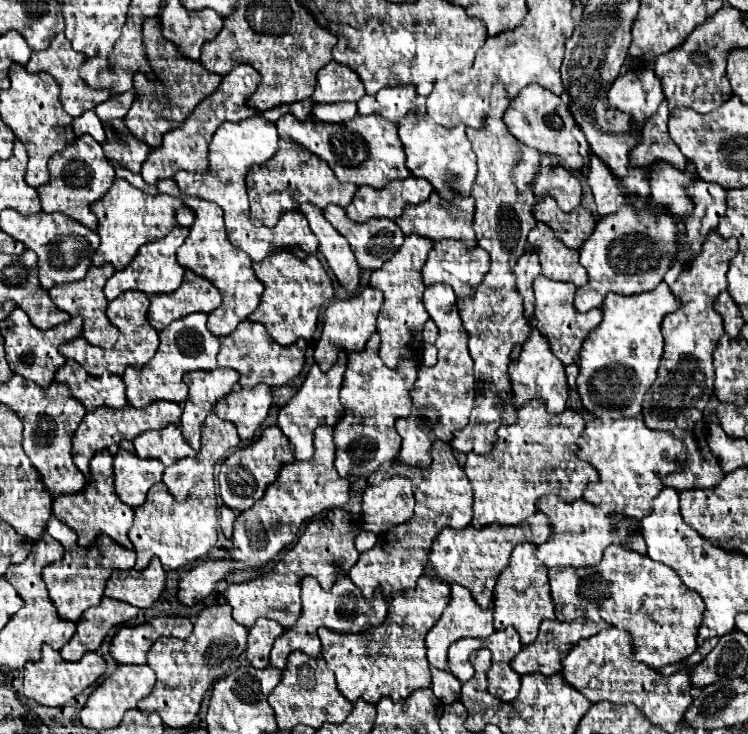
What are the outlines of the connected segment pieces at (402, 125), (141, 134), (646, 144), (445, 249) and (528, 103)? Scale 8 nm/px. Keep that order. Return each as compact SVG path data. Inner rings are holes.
M416 107L416 111L410 111L398 123L398 137L404 147L406 167L410 169L412 177L428 179L444 199L452 199L454 195L464 195L464 197L470 195L478 167L476 167L476 153L470 141L466 139L466 127L444 129L428 117L424 107ZM448 159L454 159L454 163L436 163Z
M146 19L144 21L142 43L144 43L148 63L160 81L146 81L142 75L136 75L134 91L138 93L138 99L130 107L124 121L126 121L128 129L138 139L144 139L150 147L158 147L162 143L162 135L176 129L184 119L188 119L188 115L196 109L196 105L200 101L204 101L206 95L212 95L218 89L222 77L218 77L214 73L206 73L198 61L184 59L178 53L176 45L172 45L164 39L160 25L158 25L158 19Z
M666 101L660 105L658 113L646 119L642 129L642 141L636 153L632 153L634 165L650 165L656 159L670 161L676 169L684 169L688 165L686 157L680 153L678 145L668 135L668 107Z
M442 239L434 243L428 261L422 267L422 283L428 287L436 283L448 283L458 297L464 297L474 295L474 289L482 283L486 273L488 273L488 253L484 249L480 247L468 249L466 243L460 243L456 239Z
M532 83L532 85L524 87L524 91L520 91L518 97L512 99L508 111L504 113L504 123L506 123L508 131L524 145L528 145L540 153L560 157L562 163L572 171L582 171L584 159L580 157L578 141L572 135L572 129L576 123L574 123L570 109L562 97Z

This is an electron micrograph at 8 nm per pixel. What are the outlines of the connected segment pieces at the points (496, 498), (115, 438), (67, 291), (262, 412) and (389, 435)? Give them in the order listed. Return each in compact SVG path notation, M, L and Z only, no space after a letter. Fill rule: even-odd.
M530 401L524 407L518 409L518 421L514 425L508 427L500 427L498 429L498 441L496 445L490 449L490 453L486 455L476 455L476 453L468 453L468 461L464 465L464 473L472 483L474 489L474 519L472 525L474 527L486 527L494 521L498 523L522 523L526 517L536 513L536 501L542 495L558 495L564 501L572 501L572 499L580 499L588 481L594 479L596 471L592 469L590 463L578 459L576 455L576 445L572 445L572 441L576 437L580 437L584 431L584 419L580 413L566 409L560 415L550 415L544 409L542 401Z
M156 401L156 403L150 403L148 407L144 409L134 409L130 405L118 409L118 411L112 411L108 407L100 407L96 411L90 411L86 413L86 419L80 423L78 431L74 433L74 439L72 439L72 459L74 459L74 465L84 473L86 477L86 485L88 485L88 475L90 475L90 459L92 455L96 455L98 451L104 451L112 445L118 445L122 439L136 439L140 433L148 431L148 429L164 429L172 423L178 423L180 421L180 415L182 415L182 409L178 403L168 403L168 401Z
M92 265L84 279L80 279L76 283L62 283L60 287L52 287L52 291L48 291L50 299L54 301L54 305L60 311L66 311L70 315L80 315L84 319L84 333L82 333L82 337L88 343L92 343L96 347L102 347L102 349L110 349L118 341L118 335L120 335L120 331L106 317L108 301L106 301L104 291L102 291L106 281L112 277L112 273L114 273L112 265L104 265L104 267L94 267Z
M264 383L252 387L252 389L234 389L230 395L222 397L214 411L224 421L232 421L238 429L238 435L242 441L248 441L254 437L256 429L264 423L268 417L268 409L272 403L270 387Z
M378 333L366 343L364 351L348 355L348 369L344 375L340 401L346 407L344 419L334 427L336 445L336 471L350 483L368 479L376 467L384 461L392 461L400 451L400 437L394 429L396 419L408 417L412 399L410 389L418 377L418 365L414 361L400 361L398 369L390 371L378 357L380 337Z

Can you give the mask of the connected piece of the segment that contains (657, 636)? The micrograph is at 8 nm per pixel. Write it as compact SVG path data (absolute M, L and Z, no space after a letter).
M610 545L604 551L600 569L592 575L578 577L572 569L550 569L550 597L558 621L568 619L604 619L616 629L632 635L632 659L648 665L662 667L680 663L696 651L696 635L704 611L704 601L696 591L680 583L676 571L626 551L620 545Z

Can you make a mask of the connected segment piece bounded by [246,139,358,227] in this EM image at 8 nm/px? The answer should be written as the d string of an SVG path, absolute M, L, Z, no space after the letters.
M280 139L280 147L272 159L248 171L246 185L250 197L252 223L260 223L266 227L274 227L276 219L280 219L280 215L286 209L290 207L296 209L296 205L302 203L312 203L318 209L324 209L330 203L348 207L348 203L352 201L358 189L352 187L352 183L340 183L332 173L332 169L322 159L316 159L316 155L308 155L304 147L296 147L296 143L288 143L288 139Z

